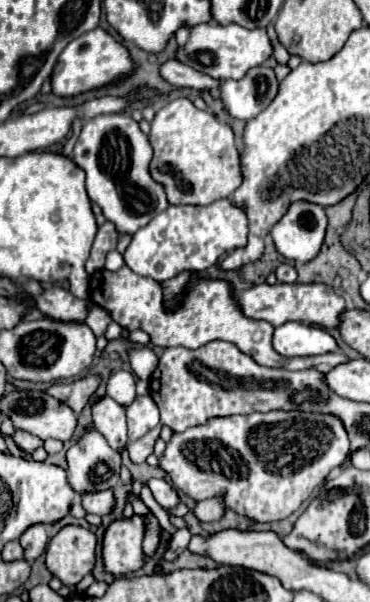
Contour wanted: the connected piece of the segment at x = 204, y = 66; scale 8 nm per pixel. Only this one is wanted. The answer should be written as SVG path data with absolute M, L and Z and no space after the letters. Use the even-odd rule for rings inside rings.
M197 24L189 32L189 40L185 46L177 46L175 58L197 72L203 72L211 78L239 80L249 68L263 64L271 56L271 42L265 28L247 30L239 24Z

